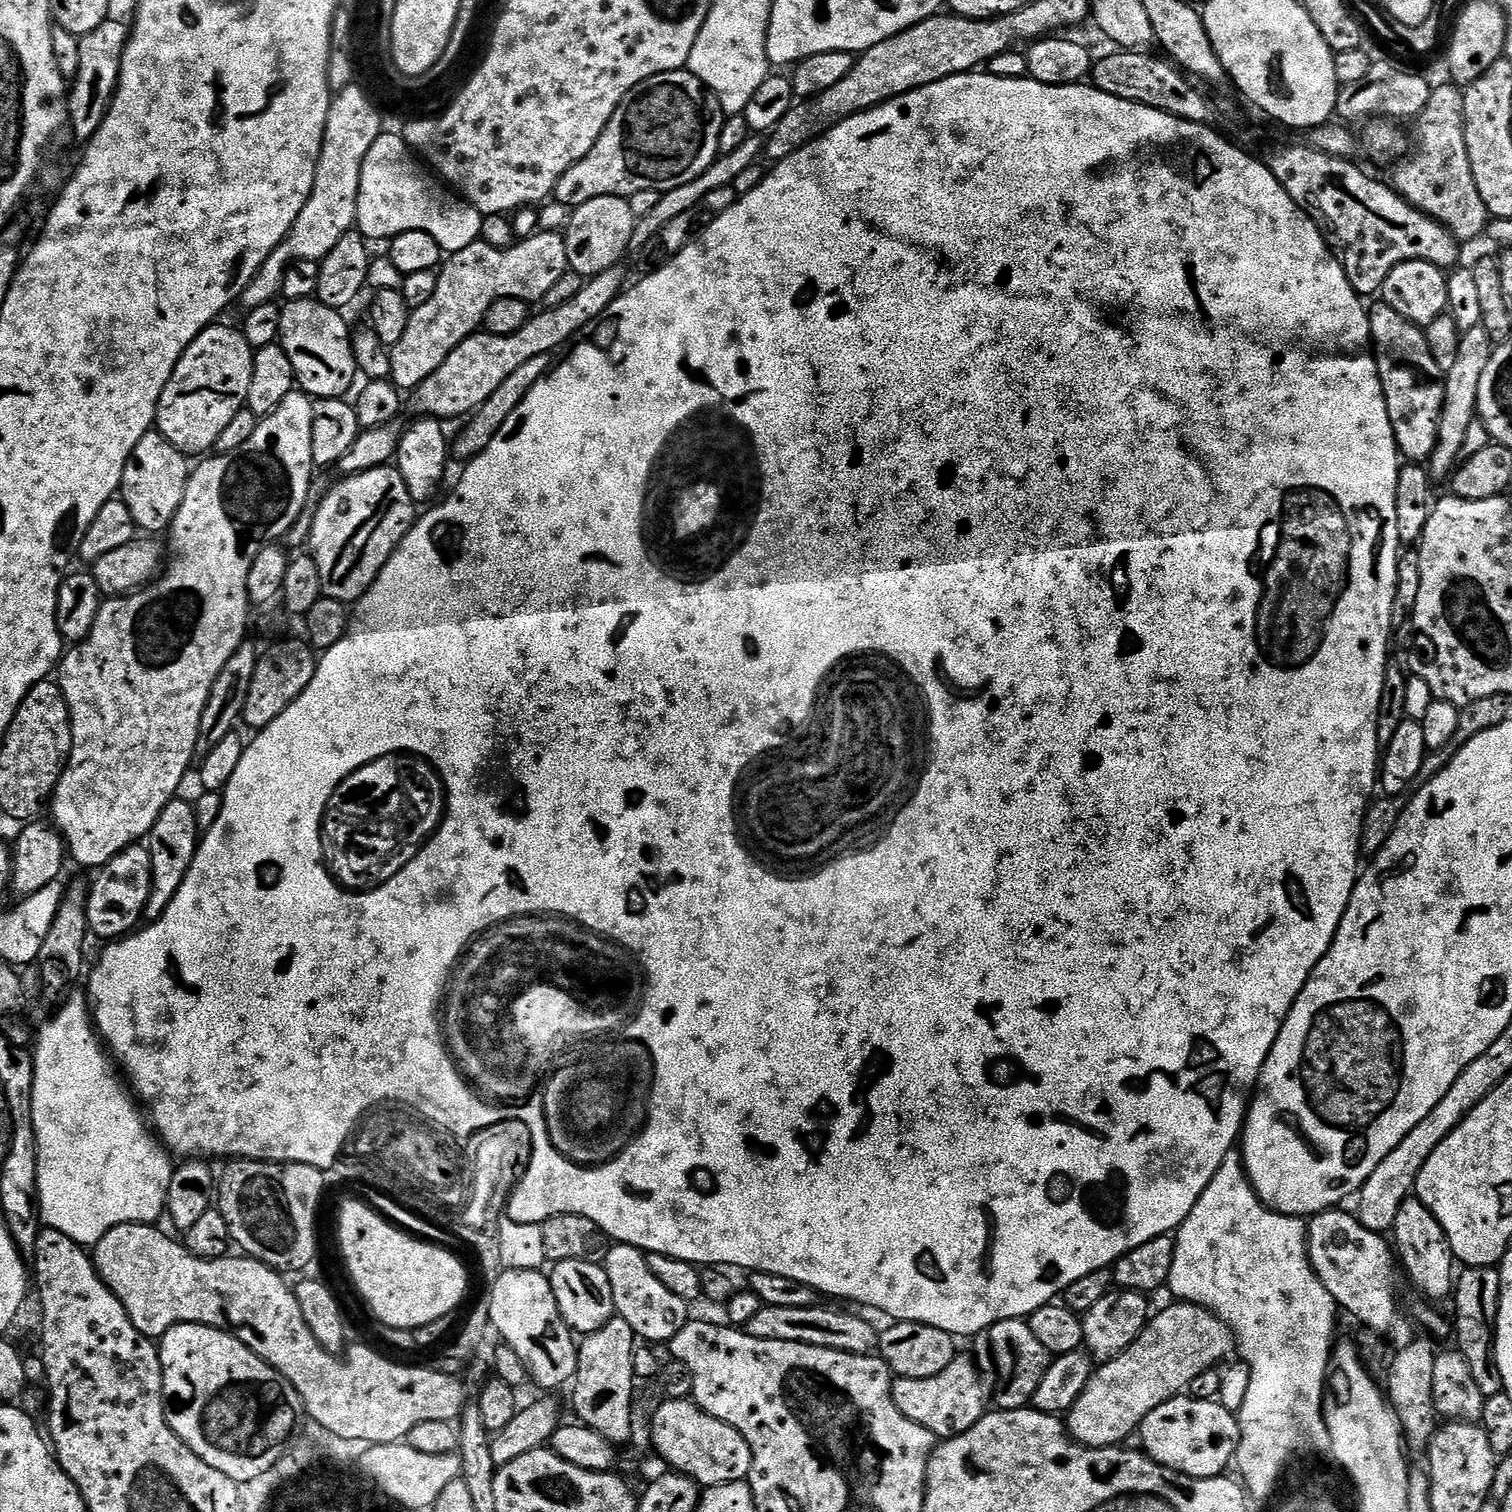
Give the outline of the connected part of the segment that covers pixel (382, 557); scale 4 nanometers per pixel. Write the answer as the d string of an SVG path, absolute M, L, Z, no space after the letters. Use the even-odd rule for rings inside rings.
M395 466L371 468L337 481L337 484L335 481L329 487L328 493L324 495L314 514L310 555L312 561L318 566L321 593L352 606L368 593L370 586L376 581L396 547L404 541L404 535L416 523L418 502L410 498L410 490L406 490L406 482L402 482L402 474Z

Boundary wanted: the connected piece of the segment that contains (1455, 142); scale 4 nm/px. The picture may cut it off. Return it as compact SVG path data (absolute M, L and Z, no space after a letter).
M1451 82L1437 83L1424 111L1415 117L1415 124L1414 147L1391 169L1391 187L1418 211L1425 212L1431 220L1448 229L1457 241L1483 237L1490 217L1482 194L1478 194L1470 154L1466 150L1463 91Z

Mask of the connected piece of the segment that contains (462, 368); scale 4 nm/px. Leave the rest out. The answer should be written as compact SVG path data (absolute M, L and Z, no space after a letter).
M617 266L610 270L602 270L602 274L589 276L584 281L582 290L578 295L570 298L570 302L562 302L562 306L544 308L540 313L529 315L528 320L514 334L490 334L483 330L477 330L471 336L467 336L426 378L417 388L411 389L412 408L424 418L435 418L441 422L456 420L459 416L467 417L475 413L530 358L538 358L555 353L555 348L560 348L564 343L575 341L580 333L593 324L613 304L624 291L628 272L624 266Z

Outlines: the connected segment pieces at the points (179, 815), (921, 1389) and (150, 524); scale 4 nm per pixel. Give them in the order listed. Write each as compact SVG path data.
M183 798L172 800L164 807L162 814L158 814L158 822L154 822L154 826L148 831L146 837L152 871L152 889L144 907L145 921L157 920L166 910L166 906L174 902L174 894L178 894L178 886L182 886L194 862L194 854L200 846L201 839L202 829L196 821L196 809L189 801L187 804Z
M960 1354L950 1362L950 1366L946 1366L946 1370L942 1370L942 1374L934 1374L934 1378L901 1376L893 1379L892 1397L894 1398L894 1406L898 1406L898 1410L902 1410L902 1414L906 1414L906 1418L910 1418L910 1422L918 1422L918 1426L926 1426L926 1430L933 1432L940 1440L949 1440L966 1430L970 1430L970 1426L974 1426L986 1414L984 1384L986 1388L985 1377L975 1359L971 1355Z
M149 430L138 446L134 446L124 467L118 496L126 502L130 514L134 514L134 522L141 533L163 533L171 525L178 514L178 506L182 506L189 475L189 457L178 451L159 431Z

